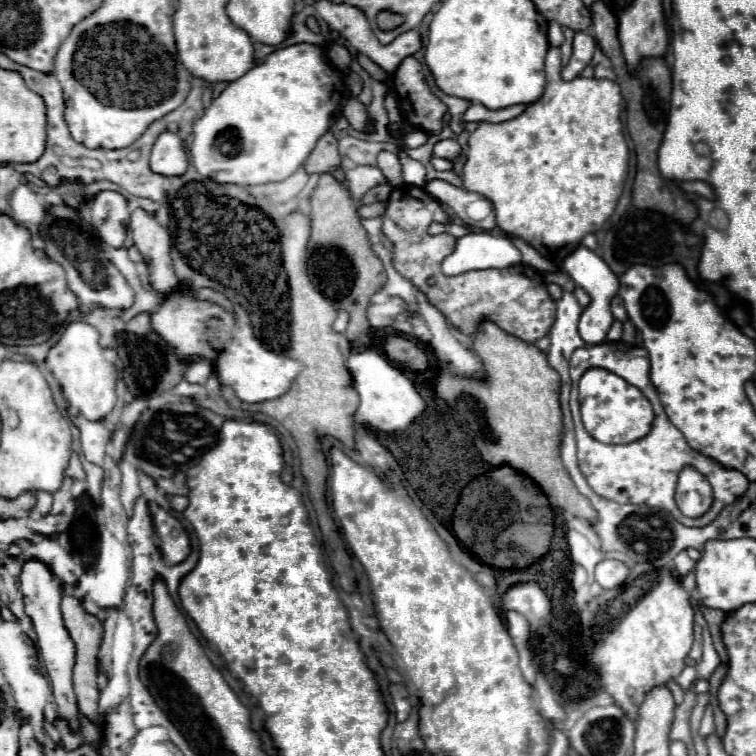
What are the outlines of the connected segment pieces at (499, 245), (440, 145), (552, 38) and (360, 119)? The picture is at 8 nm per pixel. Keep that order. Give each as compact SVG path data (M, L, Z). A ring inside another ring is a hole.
M469 232L463 238L457 238L455 252L443 260L443 274L457 276L469 270L487 270L487 268L507 268L521 262L521 252L505 236L493 236L489 232Z
M453 138L453 140L441 140L435 144L433 148L433 156L439 156L439 158L447 158L447 160L453 160L461 154L461 146L459 142Z
M549 22L549 44L551 46L561 46L563 40L565 40L563 28L559 24L555 24L555 22Z
M351 98L345 106L345 118L349 120L351 128L357 128L357 130L363 130L367 128L367 112L365 112L365 106L359 104L355 98Z

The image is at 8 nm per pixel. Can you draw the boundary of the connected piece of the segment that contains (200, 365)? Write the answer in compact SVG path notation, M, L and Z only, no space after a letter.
M195 362L187 372L185 372L185 380L193 382L193 384L205 384L207 378L213 374L213 368L207 362Z

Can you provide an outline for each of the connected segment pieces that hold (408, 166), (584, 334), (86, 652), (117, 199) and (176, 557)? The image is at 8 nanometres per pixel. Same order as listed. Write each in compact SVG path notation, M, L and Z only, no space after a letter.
M399 146L399 160L405 168L405 184L423 184L425 182L425 166L407 156L403 146Z
M579 246L575 252L571 252L565 258L563 268L575 280L575 284L581 286L591 298L589 306L585 306L585 310L581 312L581 318L579 318L579 334L581 334L581 338L585 340L585 344L601 344L601 342L605 342L607 332L609 332L609 328L611 328L611 324L615 320L613 314L611 314L611 300L619 290L619 278L611 272L611 268L607 268L607 264L595 252L587 250L583 246Z
M63 596L63 604L61 604L61 610L63 610L63 622L65 622L65 628L71 636L71 640L75 642L75 670L73 670L73 686L75 686L75 696L77 696L77 704L79 704L79 712L89 718L89 722L93 724L99 724L99 688L97 688L97 652L99 652L99 646L101 646L101 640L103 640L103 626L101 622L87 614L81 606L81 602L73 596Z
M113 190L99 192L93 200L93 226L109 246L123 246L129 226L127 198Z
M157 508L155 528L157 528L157 536L159 536L159 540L157 540L159 550L161 550L161 556L165 558L165 562L169 566L183 562L189 554L189 536L183 532L181 524L173 516L169 516L165 510Z

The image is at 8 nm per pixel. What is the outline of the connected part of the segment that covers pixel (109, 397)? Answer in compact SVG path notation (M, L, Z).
M69 322L61 340L49 350L45 366L61 384L65 400L79 410L79 414L87 420L103 420L117 402L115 384L117 384L117 368L103 356L103 348L99 346L99 334L93 326L85 322Z

